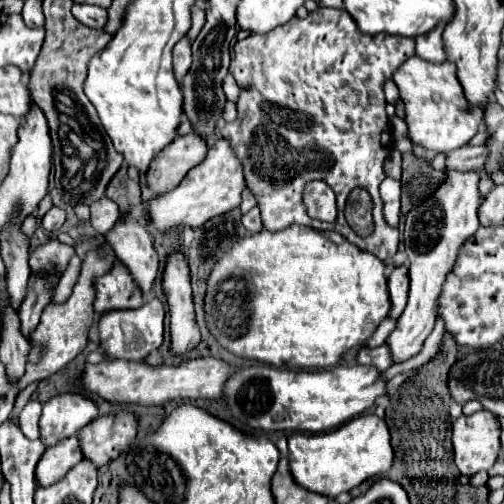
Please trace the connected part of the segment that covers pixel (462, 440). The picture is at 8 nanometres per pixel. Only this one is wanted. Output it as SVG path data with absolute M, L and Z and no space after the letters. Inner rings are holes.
M486 410L472 416L460 416L452 424L454 462L464 476L490 470L500 452L498 420Z

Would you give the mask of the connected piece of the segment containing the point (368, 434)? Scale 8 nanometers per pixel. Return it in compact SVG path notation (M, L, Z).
M362 414L324 434L292 434L288 438L288 460L292 476L306 490L336 498L340 492L350 492L368 478L388 472L394 464L394 450L386 422L376 414Z

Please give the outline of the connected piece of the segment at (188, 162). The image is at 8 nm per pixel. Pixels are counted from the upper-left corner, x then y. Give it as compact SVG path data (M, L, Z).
M198 134L174 138L152 162L146 172L146 184L156 194L166 194L176 188L190 168L202 162L208 146Z

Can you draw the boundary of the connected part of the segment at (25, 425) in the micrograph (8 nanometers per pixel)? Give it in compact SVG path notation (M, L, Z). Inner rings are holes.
M32 400L24 406L24 410L20 412L20 430L26 438L30 440L36 440L38 438L38 420L40 420L40 410L42 410L42 404Z

